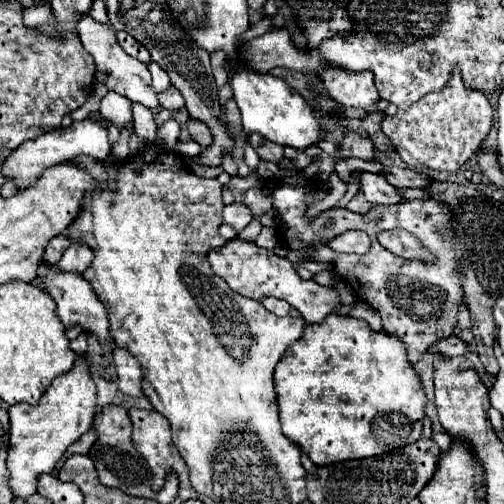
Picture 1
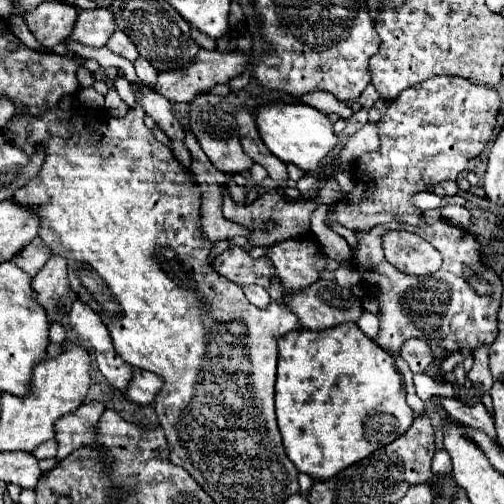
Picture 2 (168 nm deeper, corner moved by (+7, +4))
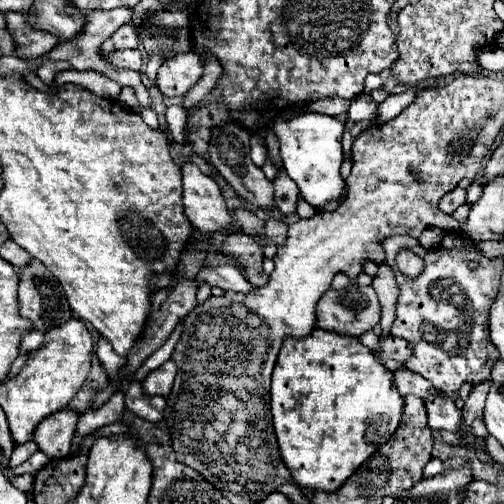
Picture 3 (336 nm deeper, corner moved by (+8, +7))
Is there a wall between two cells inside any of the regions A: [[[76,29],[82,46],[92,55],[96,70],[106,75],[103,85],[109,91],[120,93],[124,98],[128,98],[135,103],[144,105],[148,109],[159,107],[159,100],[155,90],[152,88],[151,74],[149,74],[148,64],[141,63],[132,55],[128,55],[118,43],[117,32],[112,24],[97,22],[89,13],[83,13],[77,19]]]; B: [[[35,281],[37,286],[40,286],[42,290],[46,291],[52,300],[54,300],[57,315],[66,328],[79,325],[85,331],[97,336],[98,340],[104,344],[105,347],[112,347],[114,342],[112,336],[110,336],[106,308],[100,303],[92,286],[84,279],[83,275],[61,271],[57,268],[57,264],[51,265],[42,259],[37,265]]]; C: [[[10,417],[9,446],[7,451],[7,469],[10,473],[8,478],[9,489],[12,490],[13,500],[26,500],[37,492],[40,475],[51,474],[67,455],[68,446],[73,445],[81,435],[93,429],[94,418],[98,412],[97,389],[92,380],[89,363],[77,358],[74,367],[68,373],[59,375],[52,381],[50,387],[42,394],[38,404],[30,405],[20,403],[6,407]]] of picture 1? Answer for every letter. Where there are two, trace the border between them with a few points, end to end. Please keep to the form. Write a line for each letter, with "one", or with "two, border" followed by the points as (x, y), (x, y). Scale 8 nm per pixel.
A: one
B: one
C: one

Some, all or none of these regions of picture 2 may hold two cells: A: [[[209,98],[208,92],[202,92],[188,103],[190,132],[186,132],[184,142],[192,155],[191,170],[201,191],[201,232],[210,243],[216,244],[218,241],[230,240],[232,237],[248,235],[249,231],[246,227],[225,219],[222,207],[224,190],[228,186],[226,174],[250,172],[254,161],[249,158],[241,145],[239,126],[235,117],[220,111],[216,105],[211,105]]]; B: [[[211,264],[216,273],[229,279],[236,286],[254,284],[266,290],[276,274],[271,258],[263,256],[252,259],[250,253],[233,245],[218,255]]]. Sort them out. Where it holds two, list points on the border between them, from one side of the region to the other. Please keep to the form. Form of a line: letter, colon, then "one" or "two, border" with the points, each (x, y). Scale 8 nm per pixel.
A: two, border (189, 132), (196, 139), (206, 158), (226, 173)
B: one

